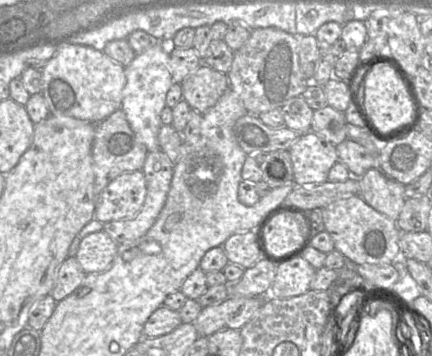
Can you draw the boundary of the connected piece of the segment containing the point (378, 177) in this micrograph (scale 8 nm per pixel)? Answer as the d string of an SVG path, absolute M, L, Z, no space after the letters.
M370 168L359 180L363 200L396 222L406 200L405 185L386 176L380 168Z

